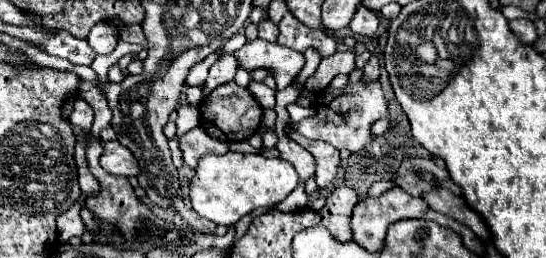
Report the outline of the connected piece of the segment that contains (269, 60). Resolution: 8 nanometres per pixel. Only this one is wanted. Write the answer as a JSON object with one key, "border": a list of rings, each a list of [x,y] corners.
{"border":[[[255,39],[253,43],[245,43],[243,49],[235,51],[239,65],[247,71],[253,71],[257,67],[269,67],[275,75],[277,89],[283,91],[289,87],[293,77],[301,71],[305,57],[293,49],[281,47],[277,43],[265,43],[261,39]]]}

